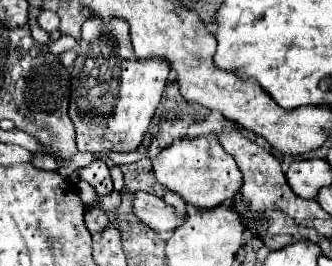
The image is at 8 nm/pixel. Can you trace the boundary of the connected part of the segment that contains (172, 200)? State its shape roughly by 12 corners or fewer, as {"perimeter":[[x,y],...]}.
{"perimeter":[[167,191],[163,199],[175,207],[179,215],[185,213],[185,201],[179,193]]}

